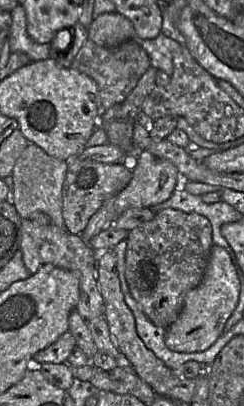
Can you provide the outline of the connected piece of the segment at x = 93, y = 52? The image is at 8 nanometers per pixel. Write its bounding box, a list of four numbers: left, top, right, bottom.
[71,39,151,117]

